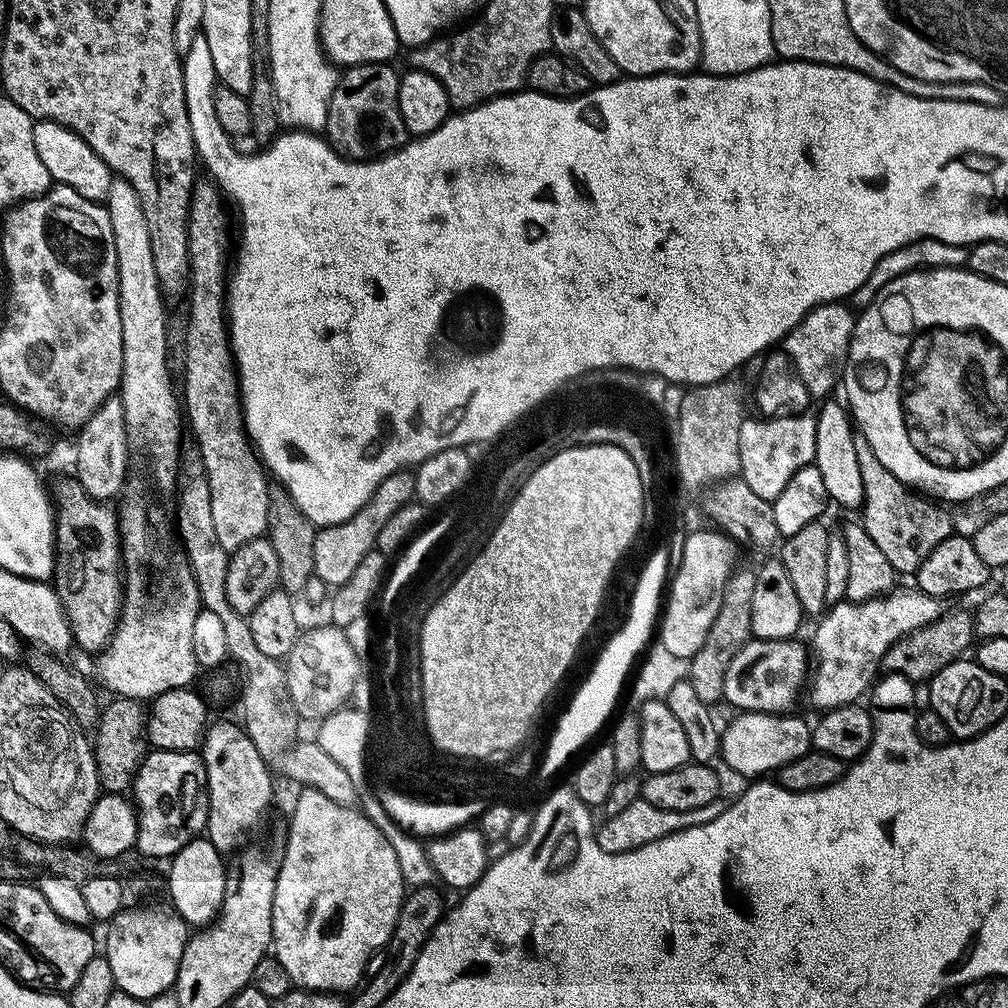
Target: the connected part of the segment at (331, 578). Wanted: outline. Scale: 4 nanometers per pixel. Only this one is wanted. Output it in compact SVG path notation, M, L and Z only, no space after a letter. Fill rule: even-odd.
M408 470L398 471L383 480L378 490L370 494L368 501L349 520L321 527L314 538L314 566L311 569L314 575L327 586L339 586L346 582L362 558L366 558L366 554L375 549L378 533L382 531L382 526L386 526L386 521L393 514L398 514L402 506L413 503L415 490L415 475Z

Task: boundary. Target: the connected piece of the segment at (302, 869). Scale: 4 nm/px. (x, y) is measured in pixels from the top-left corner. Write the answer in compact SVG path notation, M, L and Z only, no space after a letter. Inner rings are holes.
M304 786L299 791L288 820L284 856L279 857L280 873L272 903L271 951L297 989L348 994L365 979L372 955L379 948L381 951L392 936L404 904L406 885L394 848L381 835L379 827L355 812L355 807L330 802L322 790Z

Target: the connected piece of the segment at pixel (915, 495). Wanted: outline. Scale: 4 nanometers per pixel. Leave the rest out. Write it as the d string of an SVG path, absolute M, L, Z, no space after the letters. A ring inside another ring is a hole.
M856 435L854 450L858 454L858 470L862 470L862 523L866 534L870 534L878 550L882 550L882 555L890 561L890 566L897 574L914 574L918 566L926 562L930 550L954 534L950 511L935 499L894 478L894 474L890 474L890 470L878 462L878 454L870 450L870 442L866 442L864 436Z

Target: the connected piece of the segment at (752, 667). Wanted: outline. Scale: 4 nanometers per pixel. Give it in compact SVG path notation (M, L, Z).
M799 639L748 641L734 654L726 670L724 700L730 702L736 696L737 709L750 712L775 712L784 714L796 699L801 699L806 677L810 672L810 652L799 644Z

